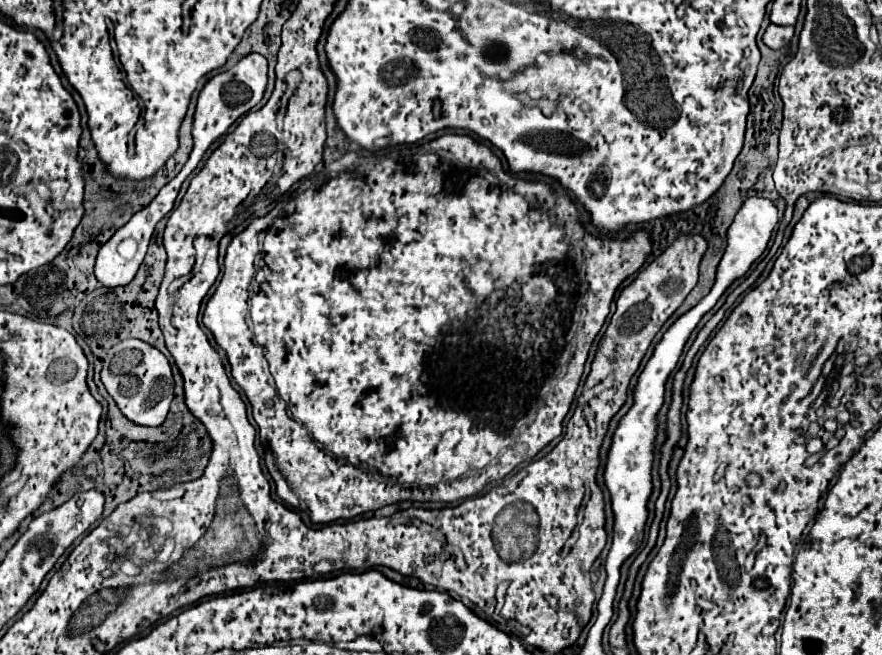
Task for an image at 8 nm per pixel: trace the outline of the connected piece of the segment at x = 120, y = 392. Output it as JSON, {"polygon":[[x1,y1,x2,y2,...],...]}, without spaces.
{"polygon":[[125,339,113,345,103,359,101,383,105,385,107,393,113,397,125,419,145,427,163,425,169,403,173,399,175,381,171,375,171,365,161,351,141,339]]}

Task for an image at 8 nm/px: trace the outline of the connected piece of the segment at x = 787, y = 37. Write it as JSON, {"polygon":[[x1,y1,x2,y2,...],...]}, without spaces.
{"polygon":[[769,25,765,35,763,35,763,43,769,47,769,49,783,49,785,45,791,43,793,39,793,27,779,27,779,25]]}

